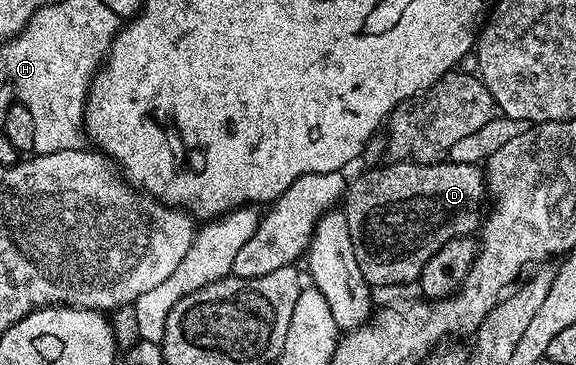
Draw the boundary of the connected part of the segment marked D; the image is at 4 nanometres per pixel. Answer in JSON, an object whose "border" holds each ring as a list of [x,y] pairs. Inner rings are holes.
{"border":[[[442,160],[440,162],[390,161],[388,165],[389,166],[387,166],[387,164],[380,164],[366,169],[363,172],[366,174],[359,175],[354,182],[352,179],[352,181],[348,183],[343,199],[343,213],[347,220],[347,228],[351,232],[351,244],[355,244],[355,260],[359,260],[359,272],[363,272],[366,282],[373,288],[377,288],[377,286],[401,286],[404,282],[416,283],[423,272],[423,264],[427,264],[427,260],[431,260],[431,256],[435,256],[435,252],[439,252],[439,248],[443,244],[447,244],[447,240],[472,235],[474,231],[480,227],[483,221],[483,211],[487,206],[485,172],[480,165],[453,163],[450,160]]]}

